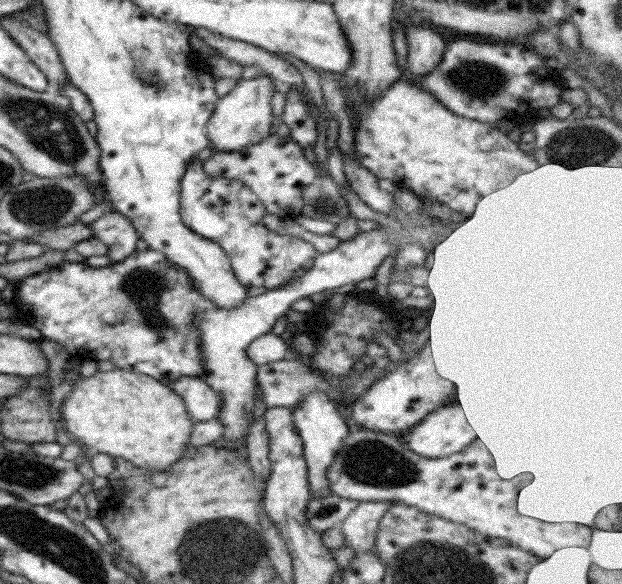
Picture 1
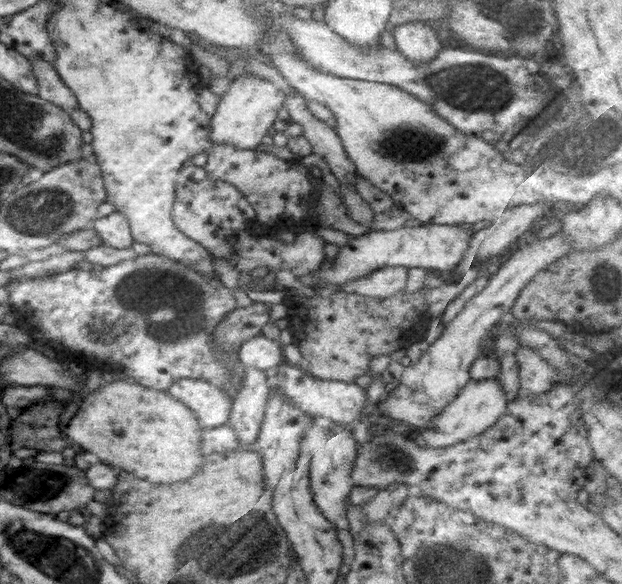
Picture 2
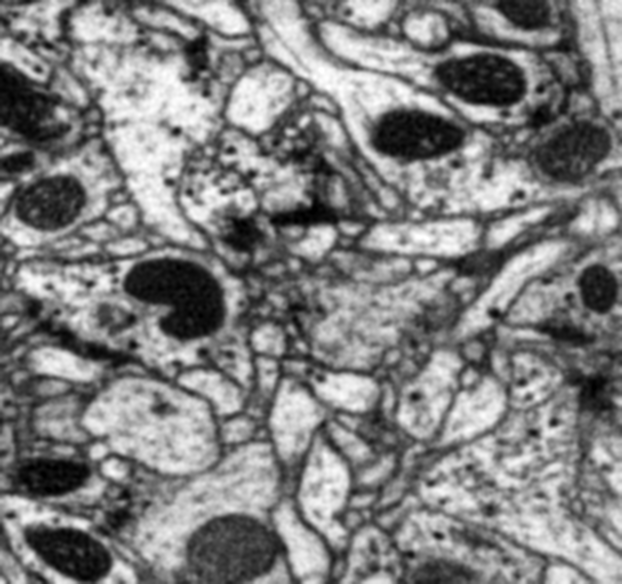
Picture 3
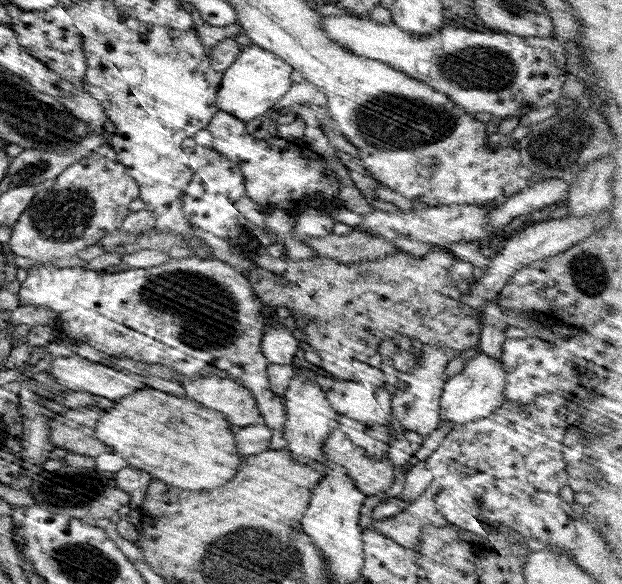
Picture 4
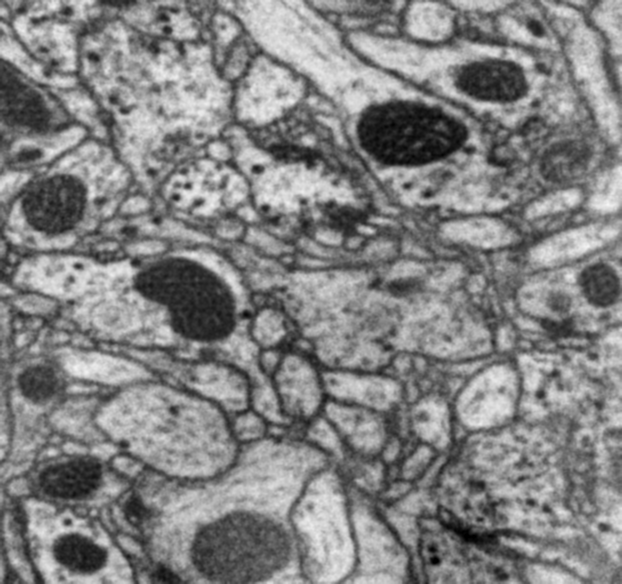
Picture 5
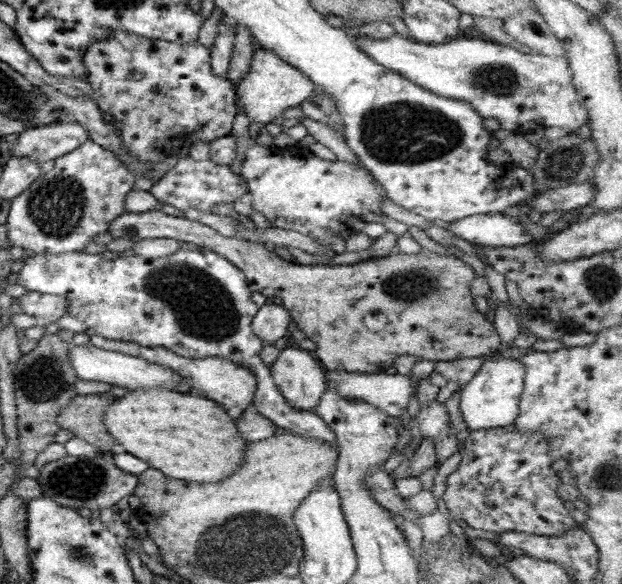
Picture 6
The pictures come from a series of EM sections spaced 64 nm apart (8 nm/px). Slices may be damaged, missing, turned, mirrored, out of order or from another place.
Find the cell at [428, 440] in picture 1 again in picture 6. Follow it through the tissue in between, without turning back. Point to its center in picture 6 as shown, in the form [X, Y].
[493, 399]

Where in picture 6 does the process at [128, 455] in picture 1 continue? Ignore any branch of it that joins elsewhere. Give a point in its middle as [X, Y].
[190, 438]

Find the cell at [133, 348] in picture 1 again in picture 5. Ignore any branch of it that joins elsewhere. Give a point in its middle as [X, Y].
[194, 303]

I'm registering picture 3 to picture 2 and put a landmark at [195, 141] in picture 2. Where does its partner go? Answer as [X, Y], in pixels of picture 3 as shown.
[203, 133]

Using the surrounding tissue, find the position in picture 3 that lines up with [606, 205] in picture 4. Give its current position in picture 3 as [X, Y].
[616, 217]

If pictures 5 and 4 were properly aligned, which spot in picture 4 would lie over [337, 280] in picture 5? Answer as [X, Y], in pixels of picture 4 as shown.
[327, 268]

